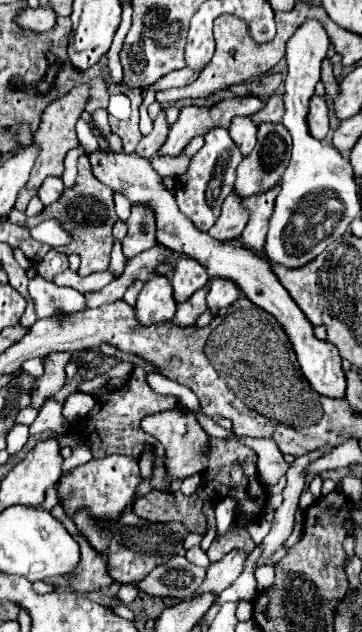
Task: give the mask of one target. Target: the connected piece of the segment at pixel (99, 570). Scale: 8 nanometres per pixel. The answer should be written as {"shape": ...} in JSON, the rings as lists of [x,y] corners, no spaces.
{"shape":[[[80,537],[82,561],[72,573],[72,591],[90,593],[116,583],[108,573],[108,555],[96,551],[84,537]]]}

